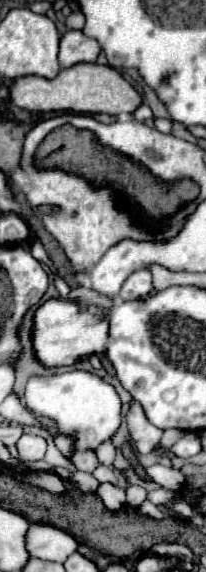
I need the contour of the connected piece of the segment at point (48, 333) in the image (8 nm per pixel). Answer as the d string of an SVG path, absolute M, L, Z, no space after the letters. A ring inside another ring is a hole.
M48 300L36 310L34 318L34 348L36 358L44 366L72 366L76 360L106 350L108 340L108 318L86 312L88 308L80 302L70 300Z

